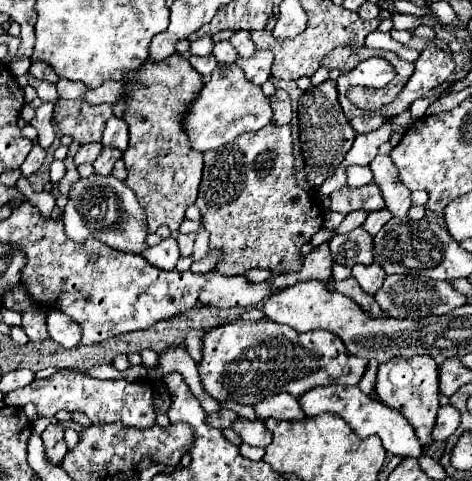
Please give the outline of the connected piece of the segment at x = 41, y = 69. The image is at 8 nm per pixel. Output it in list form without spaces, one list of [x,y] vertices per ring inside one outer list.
[[[32,62],[28,72],[30,72],[32,76],[36,76],[36,78],[42,78],[42,80],[48,80],[48,82],[52,82],[52,84],[58,80],[56,72],[54,72],[54,70],[52,70],[52,66],[48,66],[46,62]]]

